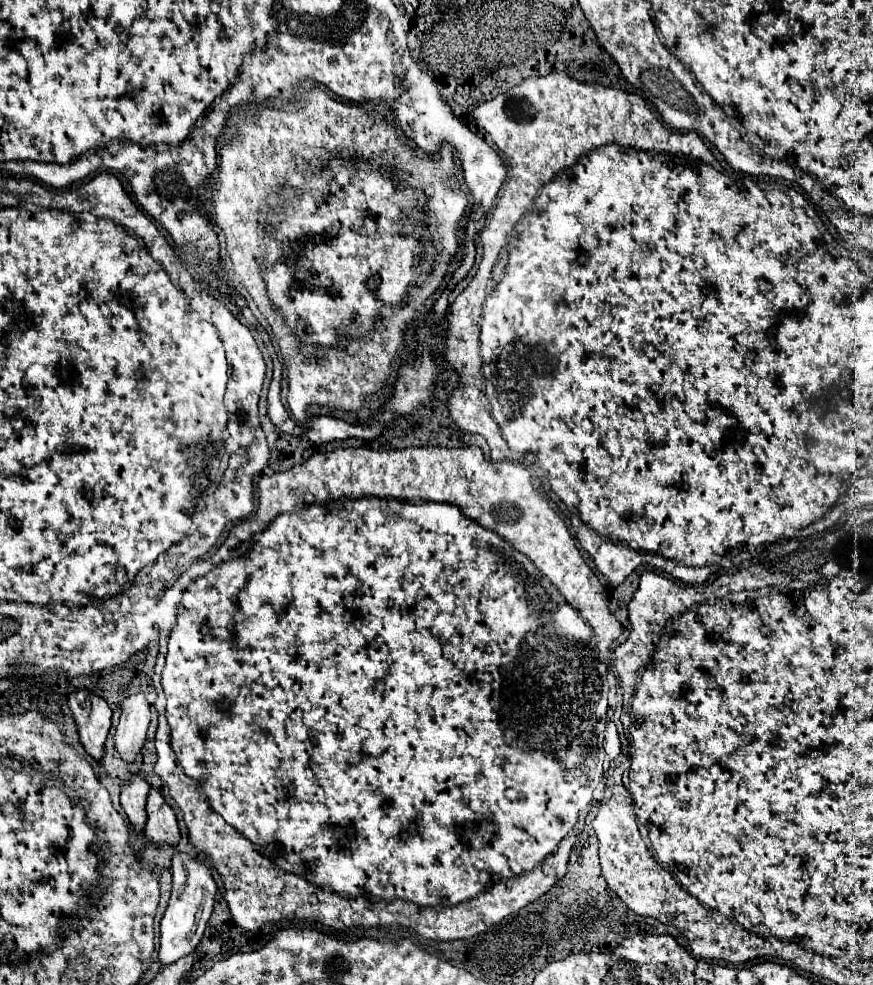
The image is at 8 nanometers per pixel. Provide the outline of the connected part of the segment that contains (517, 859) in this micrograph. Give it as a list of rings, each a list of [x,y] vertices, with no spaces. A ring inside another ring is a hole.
[[[422,446],[422,448],[404,448],[404,450],[388,450],[388,452],[376,452],[370,448],[338,448],[324,454],[316,452],[304,464],[298,464],[280,474],[262,476],[262,480],[258,482],[258,492],[260,492],[260,500],[258,500],[256,514],[235,525],[233,527],[235,532],[228,533],[225,542],[232,548],[236,547],[232,550],[232,558],[214,568],[211,568],[210,560],[195,562],[194,564],[202,564],[202,571],[206,572],[206,576],[194,580],[194,576],[200,576],[202,572],[182,574],[176,580],[176,584],[168,588],[164,596],[160,598],[160,602],[156,604],[160,618],[164,618],[168,624],[174,622],[176,608],[178,608],[178,622],[168,638],[166,666],[162,670],[162,686],[164,686],[166,698],[160,688],[161,678],[158,674],[161,672],[155,671],[152,677],[152,682],[159,693],[155,702],[159,714],[155,734],[158,762],[154,770],[168,784],[170,796],[180,806],[192,844],[198,850],[206,852],[214,868],[218,870],[224,884],[224,898],[228,902],[232,918],[244,930],[258,932],[262,924],[282,922],[282,920],[314,920],[314,922],[318,920],[324,926],[330,926],[334,930],[348,930],[354,926],[368,926],[368,928],[402,926],[402,928],[412,928],[416,934],[428,940],[438,940],[438,942],[462,940],[462,938],[482,934],[492,924],[502,922],[504,918],[516,914],[520,908],[538,900],[562,876],[566,876],[568,856],[576,842],[576,834],[574,832],[570,834],[570,830],[579,820],[582,818],[583,821],[585,820],[592,807],[608,801],[612,795],[614,783],[612,777],[607,777],[608,769],[610,768],[610,773],[613,772],[625,755],[621,753],[621,744],[618,741],[618,732],[619,737],[625,735],[620,721],[623,696],[617,698],[618,702],[613,714],[613,708],[609,706],[608,709],[608,682],[606,682],[608,668],[600,651],[610,651],[612,642],[622,634],[622,624],[616,620],[616,616],[608,608],[604,586],[598,582],[596,574],[590,570],[590,566],[582,558],[582,552],[576,548],[576,542],[572,534],[568,532],[560,514],[554,508],[550,508],[548,500],[542,498],[542,494],[534,488],[530,470],[516,462],[488,462],[478,446],[468,446],[468,448]],[[458,824],[486,824],[486,828],[480,828],[478,832],[480,838],[476,834],[476,838],[472,836],[470,840],[468,838],[464,840],[464,836],[458,832]],[[272,876],[278,880],[276,890],[268,888],[270,884],[268,878]]]

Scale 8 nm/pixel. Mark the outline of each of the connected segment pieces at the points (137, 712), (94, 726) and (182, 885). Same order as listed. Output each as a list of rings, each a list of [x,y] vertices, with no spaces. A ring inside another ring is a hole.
[[[138,692],[134,696],[128,696],[122,702],[120,720],[116,726],[116,748],[120,756],[128,762],[136,758],[136,754],[142,750],[148,724],[150,724],[150,704],[146,702],[144,692]]]
[[[72,692],[68,696],[68,704],[78,724],[80,740],[86,752],[96,760],[100,760],[104,750],[104,740],[110,730],[110,718],[112,718],[110,706],[106,704],[104,698],[92,692]]]
[[[178,852],[178,856],[184,862],[184,868],[176,868],[178,872],[172,882],[170,902],[168,902],[168,908],[160,922],[160,952],[158,954],[160,954],[162,964],[172,964],[178,958],[190,954],[198,946],[198,942],[204,934],[206,922],[212,916],[214,898],[218,892],[216,882],[212,878],[212,870],[206,864],[188,856],[186,852]]]

